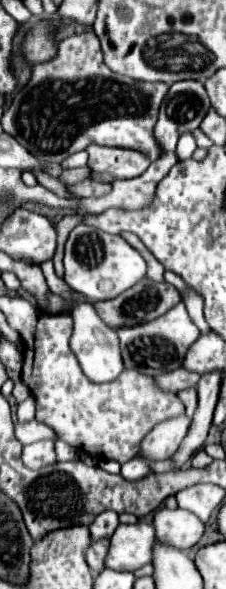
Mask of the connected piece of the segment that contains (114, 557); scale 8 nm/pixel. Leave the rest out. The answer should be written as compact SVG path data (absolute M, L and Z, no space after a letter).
M150 522L120 524L112 534L104 566L118 572L134 572L152 560L156 532Z

